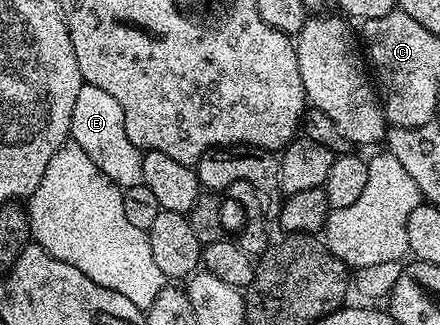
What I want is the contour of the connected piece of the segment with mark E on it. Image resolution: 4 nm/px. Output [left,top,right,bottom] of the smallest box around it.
[70,84,144,190]

